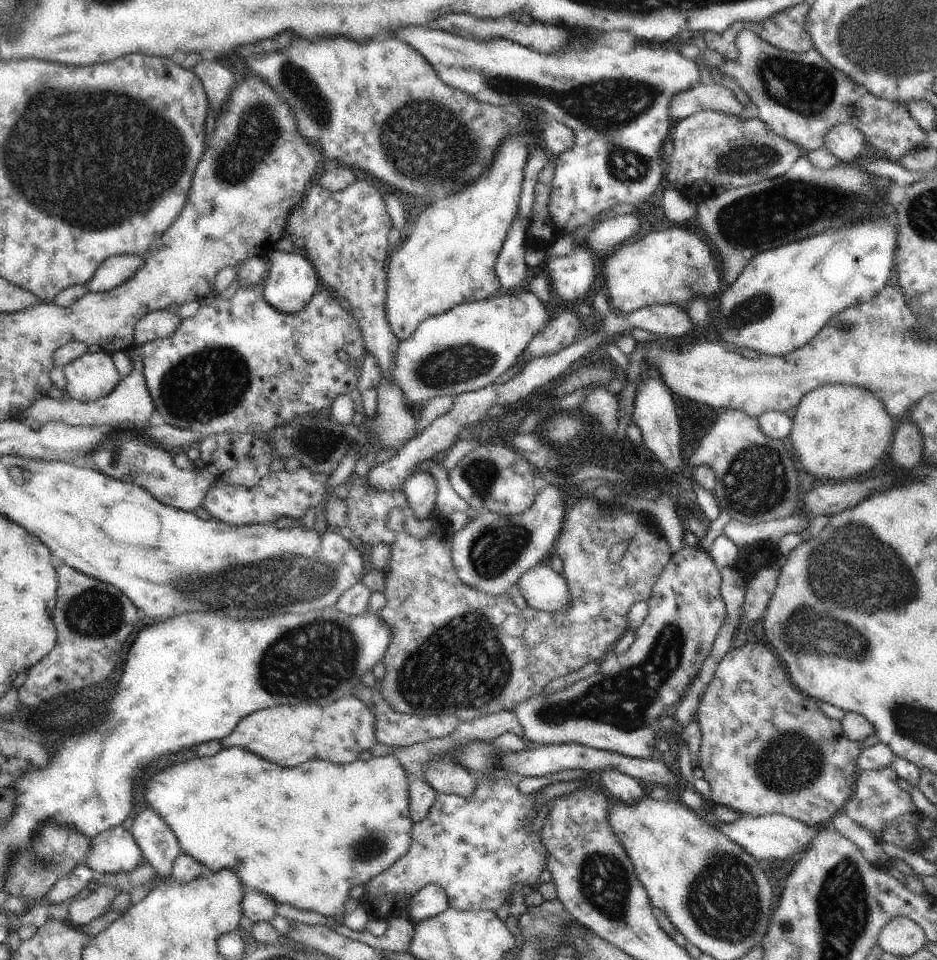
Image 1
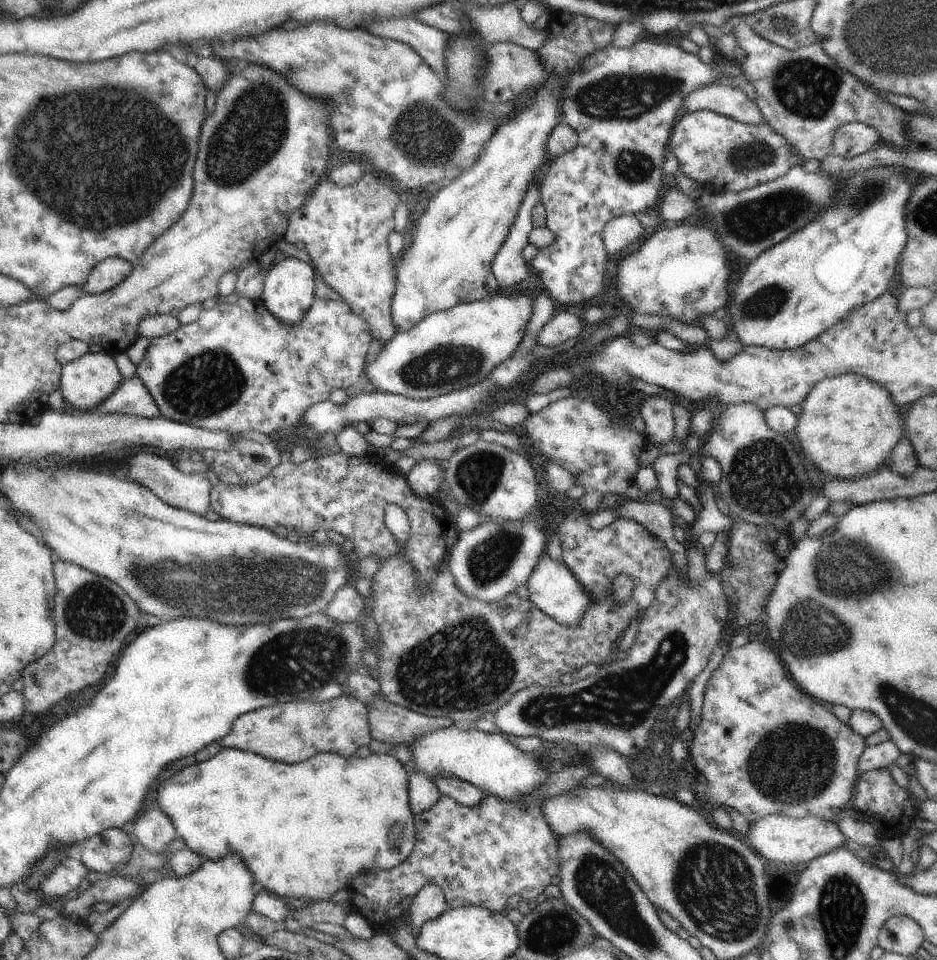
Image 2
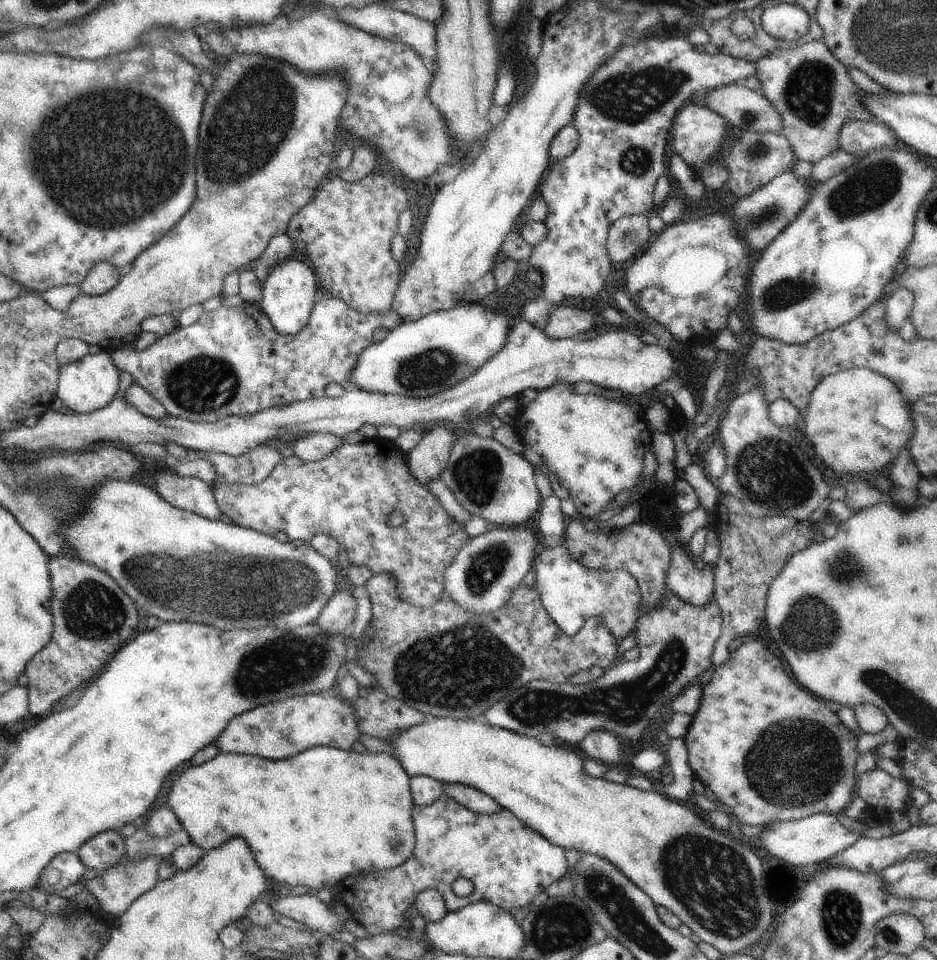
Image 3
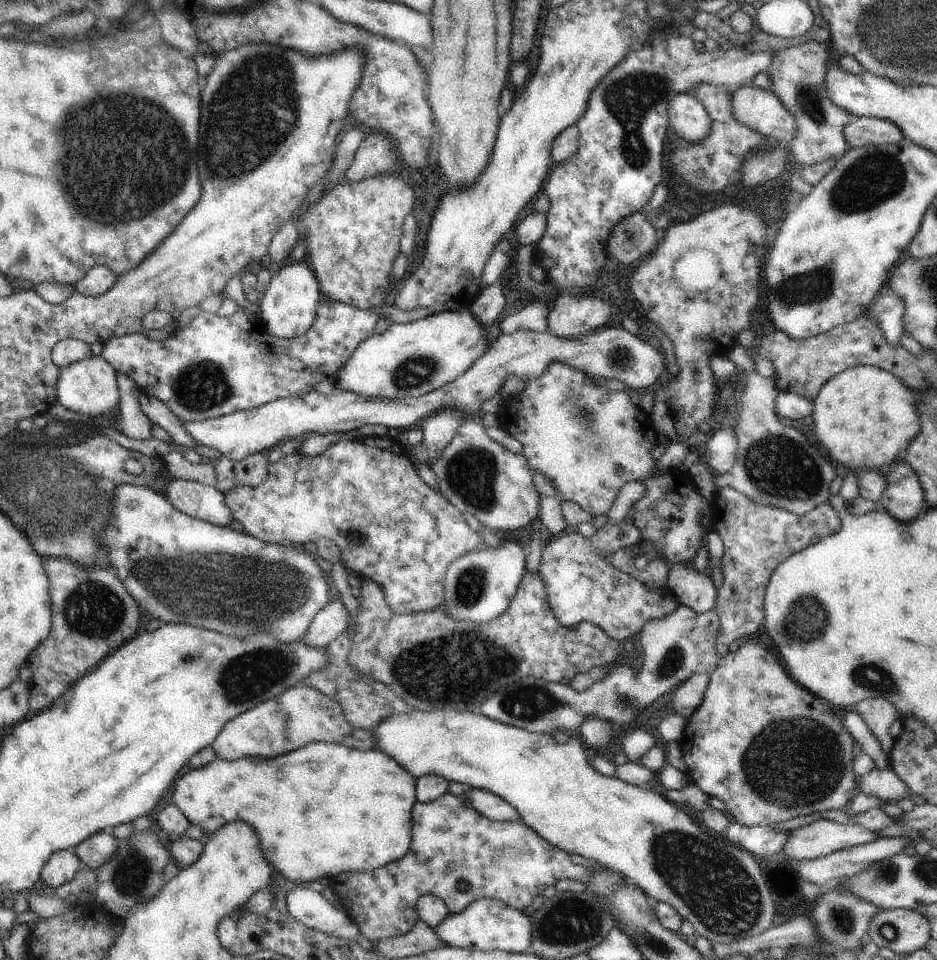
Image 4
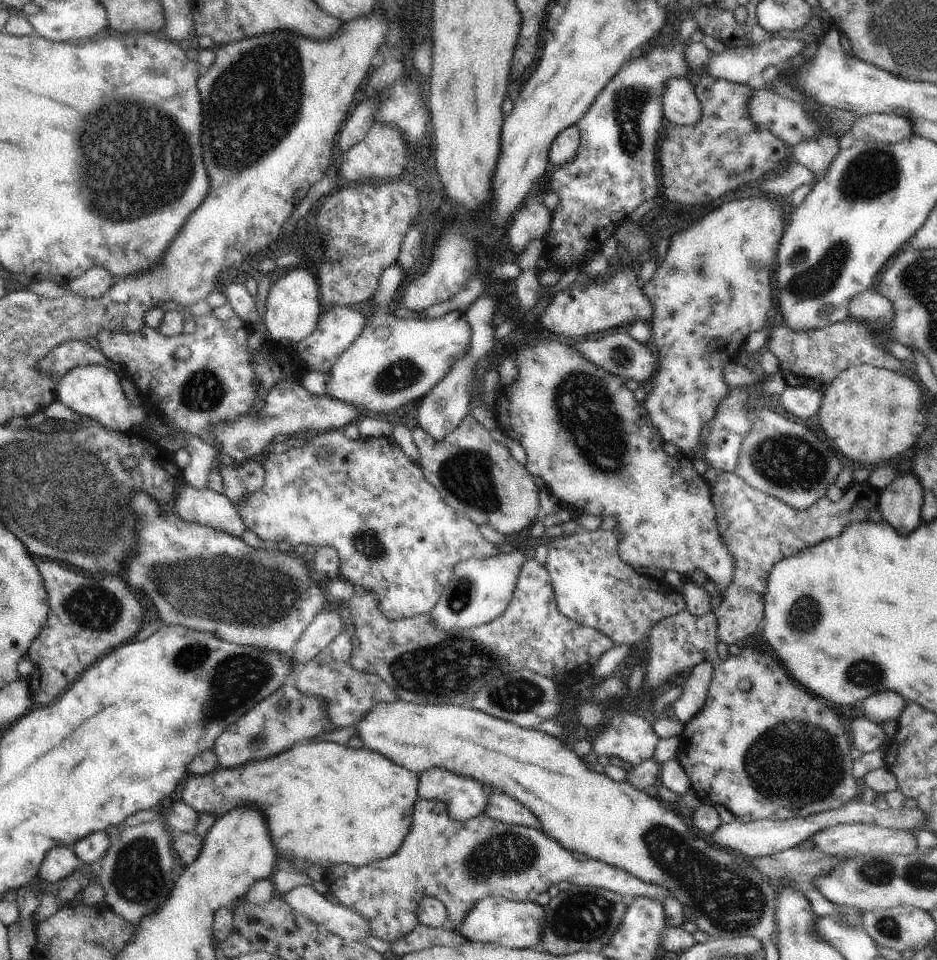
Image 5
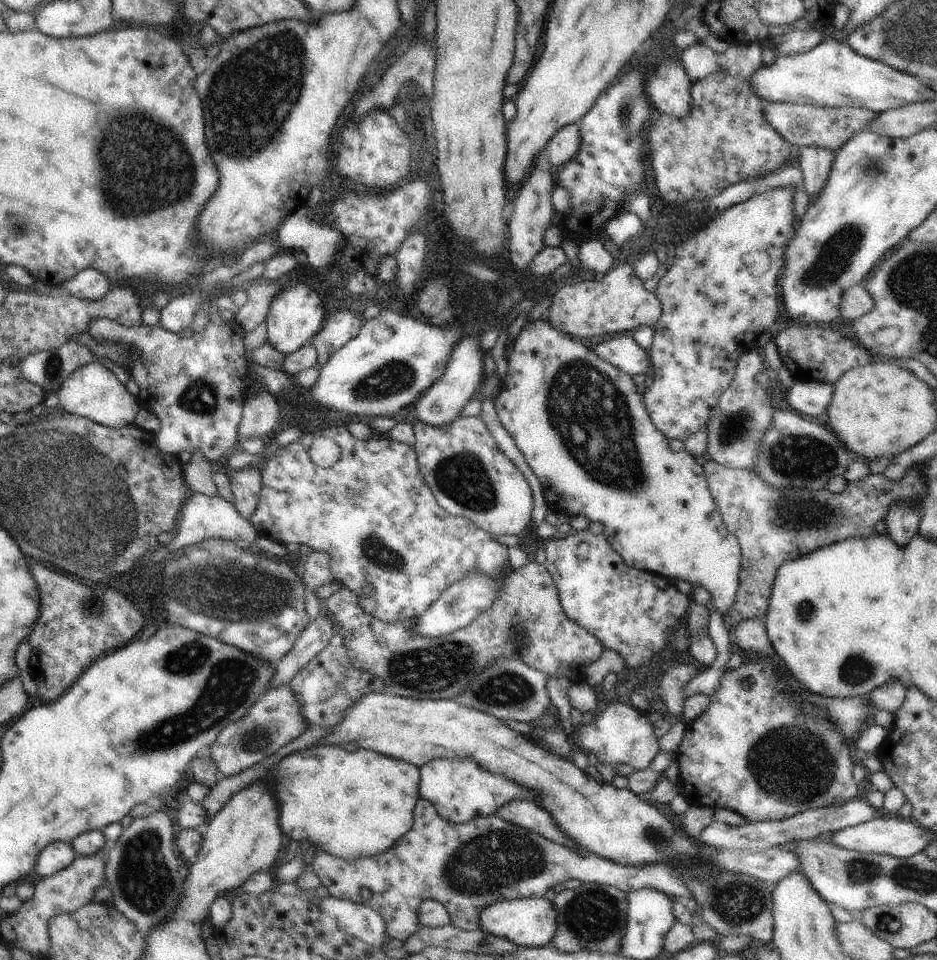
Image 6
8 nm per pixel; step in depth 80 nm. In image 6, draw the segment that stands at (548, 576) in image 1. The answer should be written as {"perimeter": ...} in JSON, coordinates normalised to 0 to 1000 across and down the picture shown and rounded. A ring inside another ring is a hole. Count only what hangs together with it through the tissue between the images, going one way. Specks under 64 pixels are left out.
{"perimeter":[[[610,554],[599,561],[584,563],[580,572],[584,575],[581,589],[594,610],[604,642],[636,663],[646,676],[662,680],[670,695],[693,692],[696,683],[714,672],[712,660],[718,650],[733,642],[739,622],[726,617],[711,601],[671,591],[653,571],[645,555]]]}

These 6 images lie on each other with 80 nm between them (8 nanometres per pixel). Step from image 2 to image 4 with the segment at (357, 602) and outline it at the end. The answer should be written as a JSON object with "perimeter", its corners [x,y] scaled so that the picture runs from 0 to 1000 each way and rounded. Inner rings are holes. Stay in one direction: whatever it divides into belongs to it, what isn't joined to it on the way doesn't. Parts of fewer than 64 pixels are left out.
{"perimeter":[[[364,625],[350,626],[331,649],[323,665],[326,670],[332,674],[348,674],[370,656],[372,644],[374,640]]]}

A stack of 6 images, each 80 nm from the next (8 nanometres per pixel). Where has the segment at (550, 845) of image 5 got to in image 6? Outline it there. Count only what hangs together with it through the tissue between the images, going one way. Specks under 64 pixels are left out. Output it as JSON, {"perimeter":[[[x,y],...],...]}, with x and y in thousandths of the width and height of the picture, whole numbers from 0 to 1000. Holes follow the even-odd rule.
{"perimeter":[[[450,831],[442,841],[441,854],[440,865],[435,865],[435,869],[408,892],[370,897],[342,886],[336,890],[336,896],[331,904],[342,915],[354,934],[394,944],[404,950],[409,954],[412,963],[411,970],[416,978],[432,980],[448,967],[445,948],[448,941],[455,936],[463,936],[472,941],[479,950],[482,964],[496,970],[505,970],[511,967],[511,952],[520,942],[559,934],[577,936],[593,921],[610,916],[617,916],[621,920],[651,922],[668,931],[694,924],[702,929],[712,930],[719,938],[729,939],[737,934],[737,929],[729,920],[731,911],[727,910],[727,905],[721,905],[711,898],[681,904],[661,901],[636,891],[626,890],[621,893],[607,885],[604,880],[599,880],[574,867],[539,855],[529,849],[510,851],[498,857],[482,858],[467,848],[461,835]]]}

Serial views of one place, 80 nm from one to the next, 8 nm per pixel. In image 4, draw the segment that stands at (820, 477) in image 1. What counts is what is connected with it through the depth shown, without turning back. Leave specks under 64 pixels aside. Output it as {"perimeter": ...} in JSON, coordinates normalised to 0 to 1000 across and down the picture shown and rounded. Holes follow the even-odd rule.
{"perimeter":[[[914,380],[889,392],[874,404],[864,431],[880,475],[910,491],[950,485],[982,450],[981,415],[954,389],[928,380]]]}

